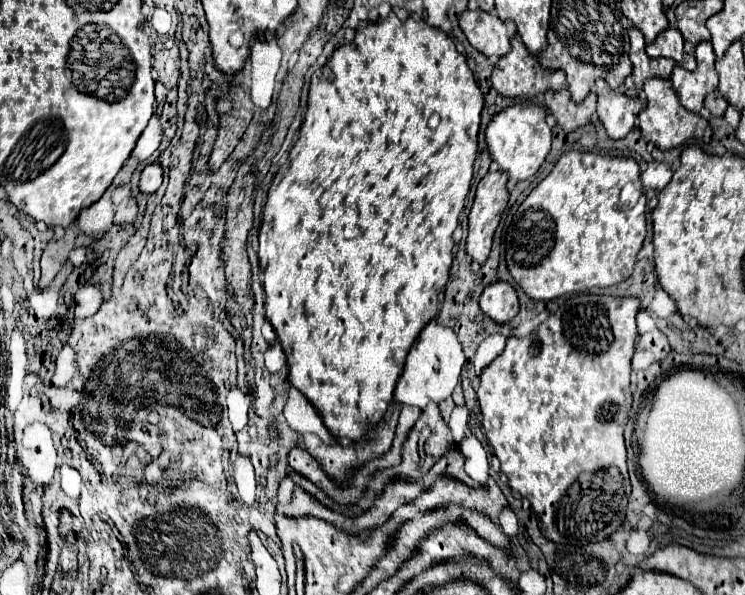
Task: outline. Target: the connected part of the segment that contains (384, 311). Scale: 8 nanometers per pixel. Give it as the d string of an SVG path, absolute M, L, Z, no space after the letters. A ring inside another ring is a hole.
M390 13L388 19L360 27L354 43L338 47L332 59L318 71L318 79L312 79L310 83L310 101L298 143L290 149L286 165L280 167L268 189L264 219L260 225L258 259L264 273L264 315L274 327L274 333L286 353L288 381L314 405L330 435L338 441L366 441L368 431L380 423L388 405L394 401L394 387L402 375L410 347L420 331L438 315L438 295L450 279L454 247L452 233L458 227L464 199L470 191L472 165L478 155L482 105L484 95L474 81L474 73L468 67L466 57L456 51L454 41L424 21L414 21L414 17L408 17L402 23L394 13ZM432 113L440 115L440 125L436 129L426 125Z

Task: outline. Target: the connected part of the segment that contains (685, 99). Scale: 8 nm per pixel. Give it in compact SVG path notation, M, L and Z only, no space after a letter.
M702 41L696 45L696 61L698 67L696 71L686 71L684 67L676 65L672 71L672 85L678 93L680 103L690 109L690 111L700 111L702 109L702 101L706 97L706 93L714 91L718 87L718 73L714 69L714 49L710 43Z

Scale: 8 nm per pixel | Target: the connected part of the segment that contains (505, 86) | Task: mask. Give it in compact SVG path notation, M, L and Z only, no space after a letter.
M512 37L510 45L510 51L500 57L492 71L492 85L504 97L532 99L538 95L534 81L540 65L518 37Z

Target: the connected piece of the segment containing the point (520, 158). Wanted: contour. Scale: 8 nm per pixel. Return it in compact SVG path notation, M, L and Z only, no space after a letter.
M516 103L512 107L506 107L504 111L496 113L488 123L486 141L492 161L496 161L500 169L510 175L510 179L514 181L530 179L550 153L552 131L546 123L546 109L534 103Z

